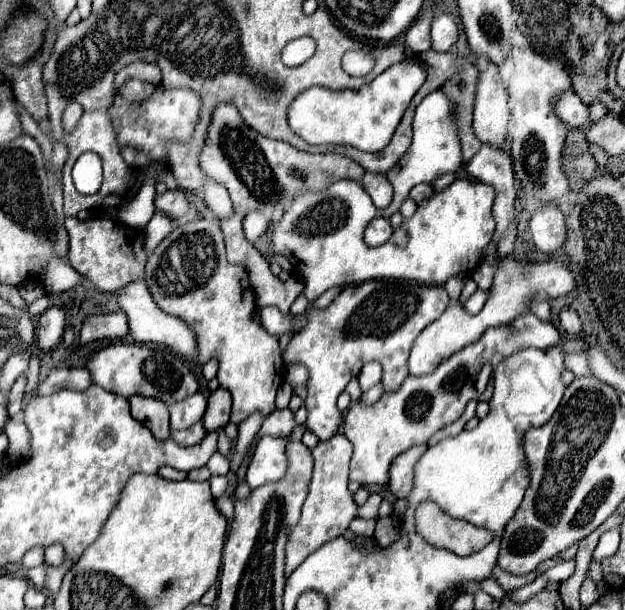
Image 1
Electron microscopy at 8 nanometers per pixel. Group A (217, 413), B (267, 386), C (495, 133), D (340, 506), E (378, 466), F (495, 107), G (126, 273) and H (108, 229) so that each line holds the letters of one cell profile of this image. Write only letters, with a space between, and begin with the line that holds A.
A
B
C F
D
E
G H

